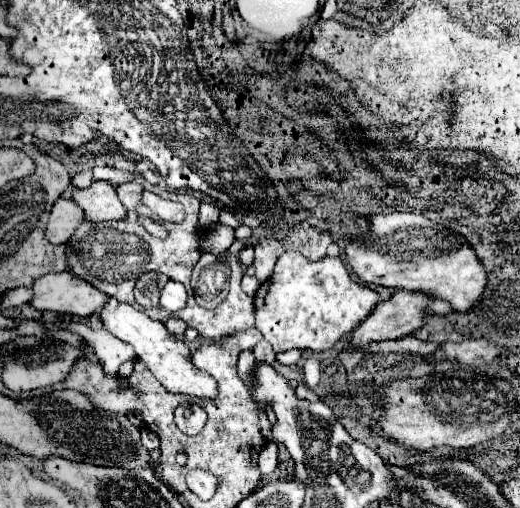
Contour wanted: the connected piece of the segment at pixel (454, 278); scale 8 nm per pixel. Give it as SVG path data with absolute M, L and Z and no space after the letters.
M411 213L371 215L369 219L371 219L371 233L367 235L367 239L353 241L353 243L349 243L349 245L345 247L347 263L353 267L353 271L359 275L359 279L361 279L361 281L365 281L367 285L383 285L383 287L395 287L395 289L425 291L425 293L429 293L429 295L433 295L433 297L439 297L439 299L445 299L445 301L449 301L449 303L453 305L453 309L455 309L455 311L461 311L461 313L469 313L469 311L471 311L471 309L473 309L473 307L479 303L479 299L483 297L483 293L485 293L485 287L487 287L487 271L485 271L483 263L479 263L479 257L477 257L477 253L475 253L473 245L471 245L469 241L465 241L465 239L463 239L463 235L459 235L459 233L455 233L455 231L451 231L451 229L443 227L443 225L437 225L437 223L433 223L431 219L427 219L427 227L421 227L421 221L419 221L419 229L413 229L413 225L411 225Z

